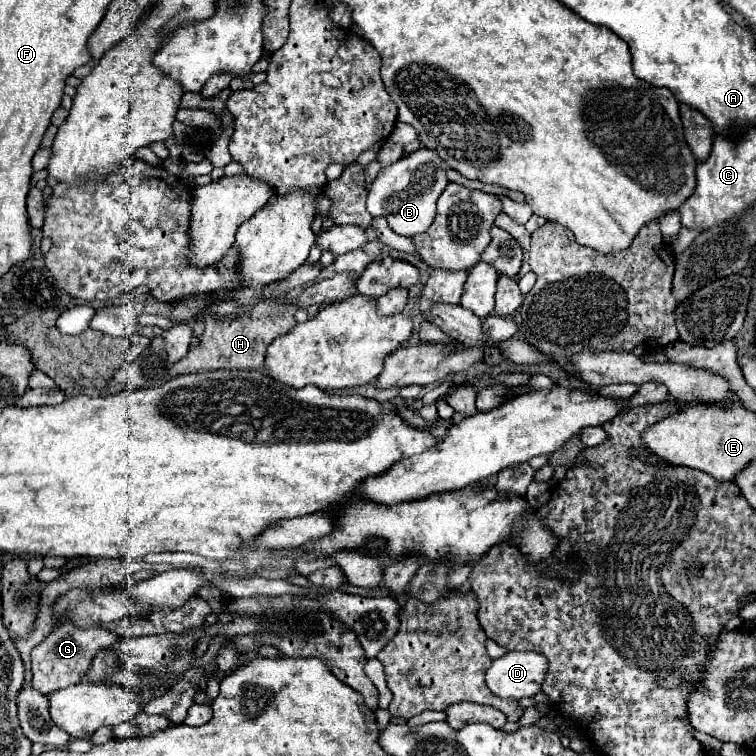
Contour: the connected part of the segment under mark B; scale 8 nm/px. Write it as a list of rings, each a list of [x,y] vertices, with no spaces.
[[[418,149],[412,155],[402,157],[388,169],[382,169],[368,191],[368,213],[372,217],[384,217],[390,229],[402,237],[414,237],[424,233],[436,215],[436,201],[446,189],[442,159],[436,151]]]

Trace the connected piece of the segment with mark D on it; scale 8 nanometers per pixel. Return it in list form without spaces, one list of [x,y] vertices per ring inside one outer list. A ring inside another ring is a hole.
[[[510,651],[492,661],[486,669],[486,683],[496,697],[534,697],[540,691],[546,667],[548,665],[540,653]]]

